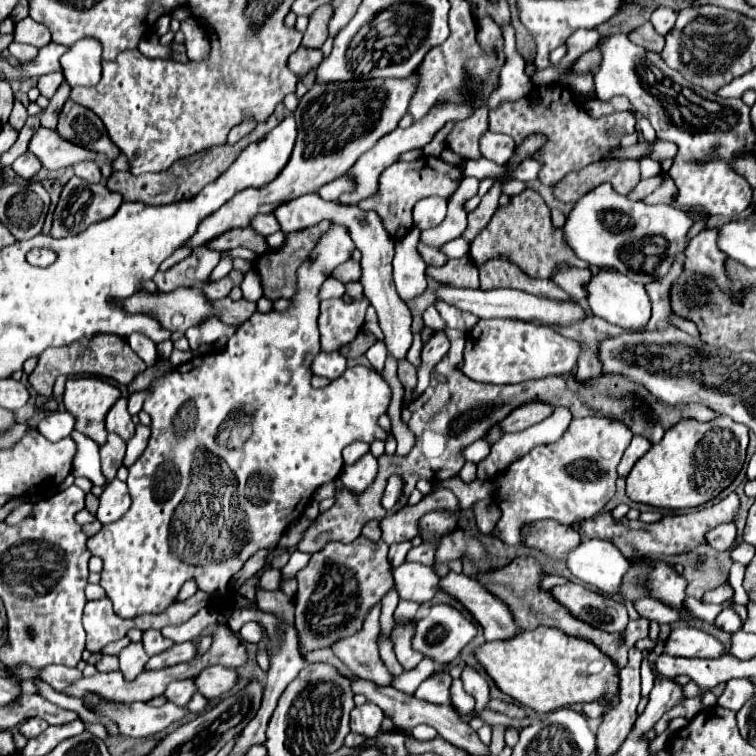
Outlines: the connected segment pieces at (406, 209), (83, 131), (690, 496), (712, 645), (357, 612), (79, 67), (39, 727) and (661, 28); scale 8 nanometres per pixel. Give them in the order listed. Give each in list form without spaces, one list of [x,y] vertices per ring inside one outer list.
[[[421,157],[415,159],[411,163],[399,161],[391,167],[387,167],[379,179],[379,193],[375,197],[369,197],[367,201],[361,201],[359,207],[363,211],[375,211],[382,219],[383,225],[389,235],[397,241],[399,238],[407,235],[411,225],[413,225],[413,217],[411,217],[411,209],[413,205],[427,197],[427,195],[441,195],[441,197],[449,197],[453,195],[453,191],[457,189],[461,181],[461,173],[455,165],[449,165],[441,159],[435,157]]]
[[[71,99],[65,103],[65,107],[59,115],[57,133],[63,139],[67,139],[79,147],[91,149],[91,151],[107,157],[109,161],[113,161],[119,155],[115,145],[111,145],[111,139],[107,137],[107,131],[103,127],[101,119],[93,111],[77,105]]]
[[[719,417],[709,423],[697,423],[697,421],[681,421],[681,425],[671,427],[663,439],[653,445],[641,461],[635,463],[631,473],[627,475],[627,497],[635,503],[645,503],[651,507],[661,509],[687,509],[687,507],[699,507],[713,497],[717,497],[725,487],[731,485],[731,481],[737,477],[745,463],[745,449],[749,443],[749,429],[745,425],[739,425],[731,421],[729,417]]]
[[[699,627],[673,629],[665,641],[665,655],[671,657],[719,657],[723,655],[723,643],[711,633]]]
[[[363,535],[349,545],[335,541],[311,555],[309,563],[295,575],[299,583],[295,595],[295,629],[301,657],[361,631],[369,609],[393,589],[387,549],[385,541],[371,541]]]
[[[85,37],[67,49],[59,63],[69,87],[97,85],[101,79],[101,43]]]
[[[29,719],[29,721],[25,721],[25,723],[21,723],[21,727],[19,727],[19,731],[21,731],[21,735],[25,735],[27,739],[31,739],[31,737],[37,737],[39,733],[43,733],[45,729],[47,729],[49,725],[45,723],[45,721],[41,721],[41,719]]]
[[[657,9],[657,11],[651,13],[651,19],[649,21],[651,21],[651,25],[655,27],[657,33],[667,35],[673,29],[675,19],[677,19],[677,13],[671,13],[669,9]]]

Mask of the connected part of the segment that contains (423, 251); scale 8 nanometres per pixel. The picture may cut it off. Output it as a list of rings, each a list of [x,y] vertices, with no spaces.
[[[423,243],[417,245],[417,253],[419,253],[421,259],[425,261],[425,265],[441,267],[441,265],[447,261],[447,255],[445,255],[441,249],[437,249],[437,247],[429,247],[429,245],[423,245]]]

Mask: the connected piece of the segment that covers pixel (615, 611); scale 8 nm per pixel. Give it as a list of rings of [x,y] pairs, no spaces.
[[[575,583],[555,587],[551,593],[557,597],[557,601],[567,605],[567,609],[571,609],[571,613],[575,613],[575,617],[579,617],[581,621],[587,621],[589,625],[595,625],[607,633],[625,633],[629,615],[623,603],[611,597],[603,597]]]

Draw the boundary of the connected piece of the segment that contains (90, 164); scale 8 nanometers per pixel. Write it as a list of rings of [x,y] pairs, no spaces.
[[[81,161],[73,167],[75,175],[85,179],[85,181],[91,181],[91,183],[99,183],[101,181],[101,171],[99,171],[99,163],[97,161]]]

